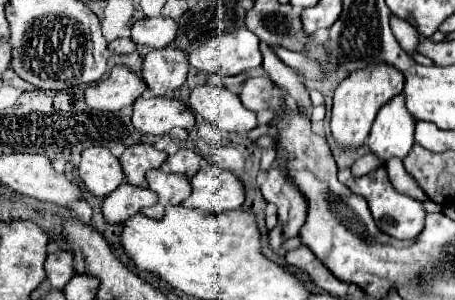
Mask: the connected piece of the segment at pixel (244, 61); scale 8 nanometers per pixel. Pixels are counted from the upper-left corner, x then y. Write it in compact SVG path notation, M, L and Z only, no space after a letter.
M245 27L217 35L193 51L189 63L207 75L239 75L261 65L259 39Z

